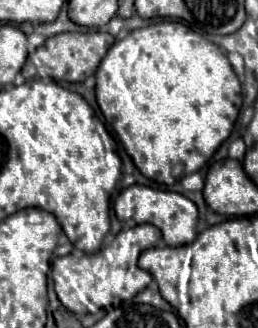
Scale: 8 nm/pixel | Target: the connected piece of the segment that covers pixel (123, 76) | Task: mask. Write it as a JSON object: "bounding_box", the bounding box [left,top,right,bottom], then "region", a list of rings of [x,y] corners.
{"bounding_box":[95,20,241,186],"region":[[[173,20],[133,30],[127,38],[115,42],[101,60],[95,78],[97,104],[135,166],[145,178],[167,186],[177,182],[173,176],[177,164],[183,164],[183,176],[187,176],[199,172],[208,163],[215,150],[229,138],[241,108],[241,84],[227,54],[204,34]]]}

